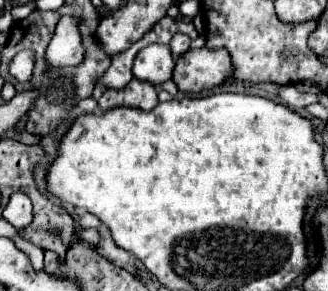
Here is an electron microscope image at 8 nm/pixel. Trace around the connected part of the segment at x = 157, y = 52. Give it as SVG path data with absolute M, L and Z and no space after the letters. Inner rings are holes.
M148 45L144 47L136 59L132 73L136 79L152 83L156 89L162 87L168 79L172 79L174 71L174 57L168 45Z

